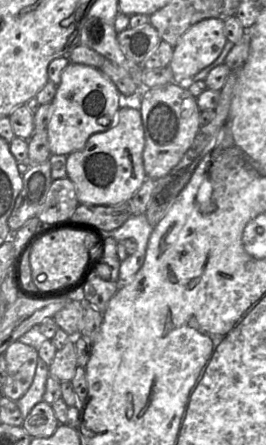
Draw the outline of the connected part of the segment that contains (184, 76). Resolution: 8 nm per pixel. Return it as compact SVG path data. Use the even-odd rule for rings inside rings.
M204 19L192 26L174 46L169 68L175 83L187 83L221 54L227 39L224 21Z

